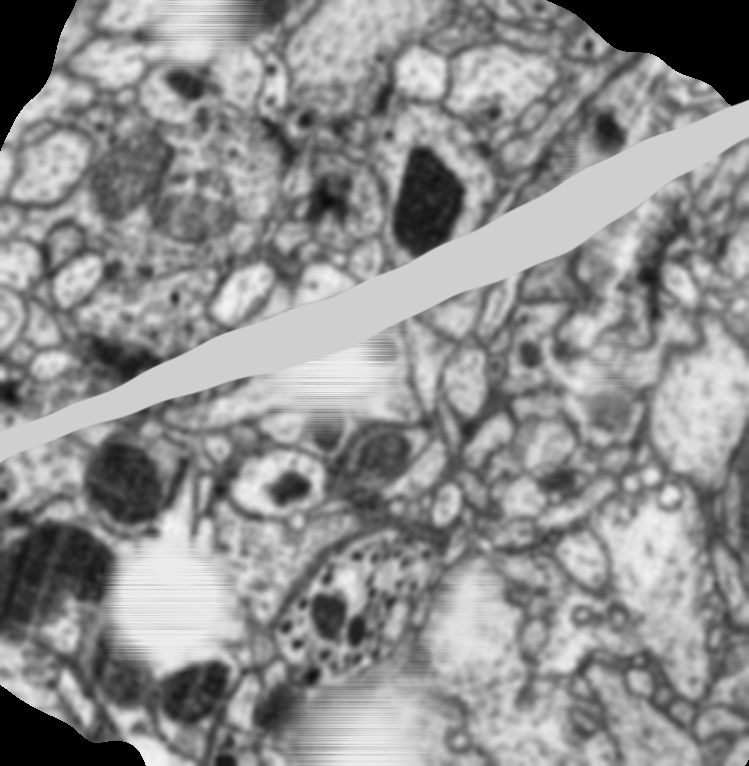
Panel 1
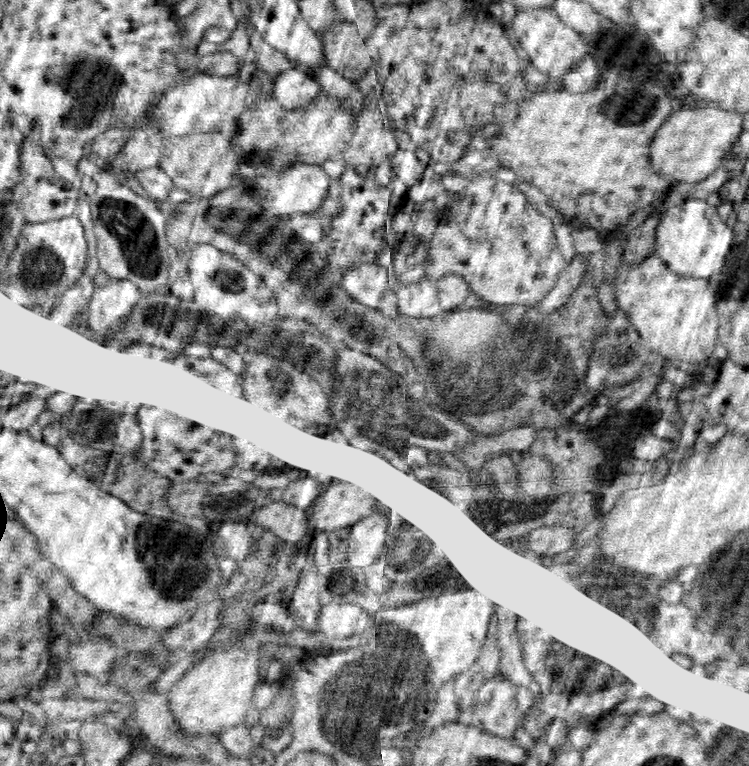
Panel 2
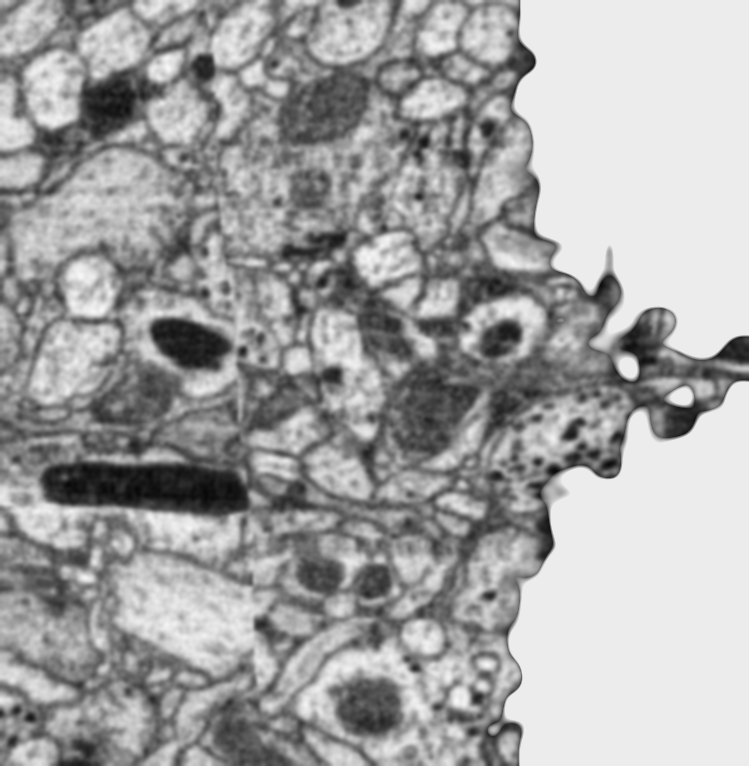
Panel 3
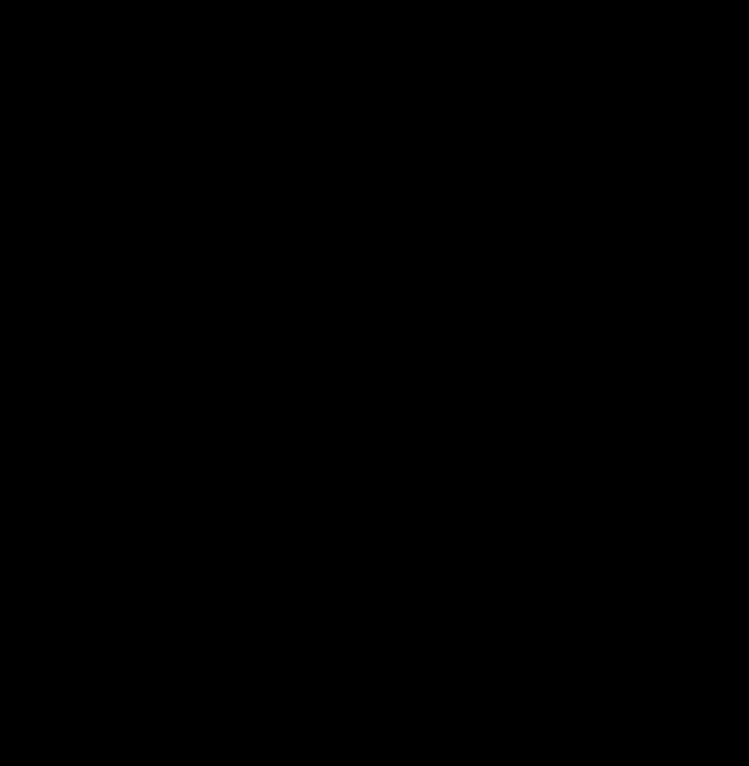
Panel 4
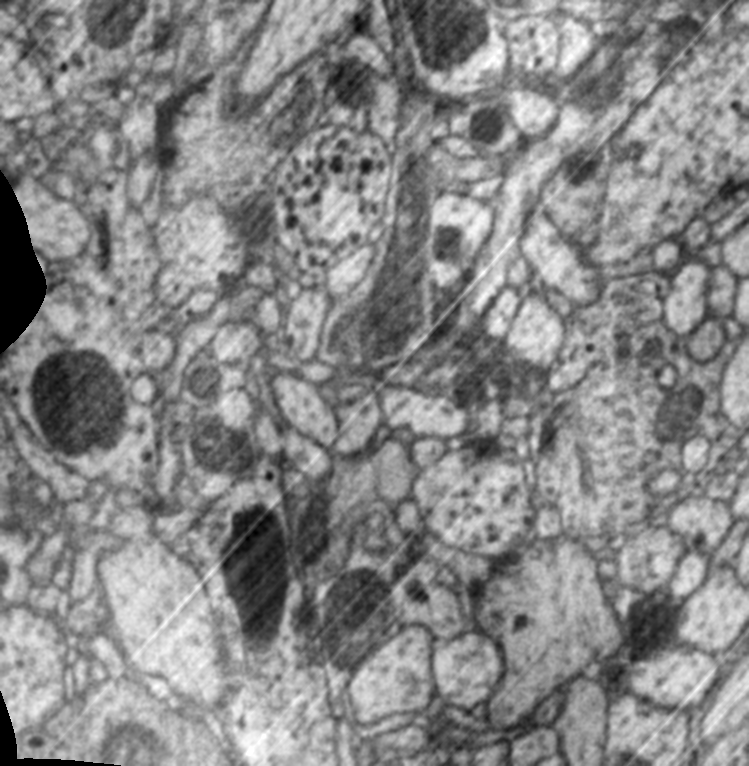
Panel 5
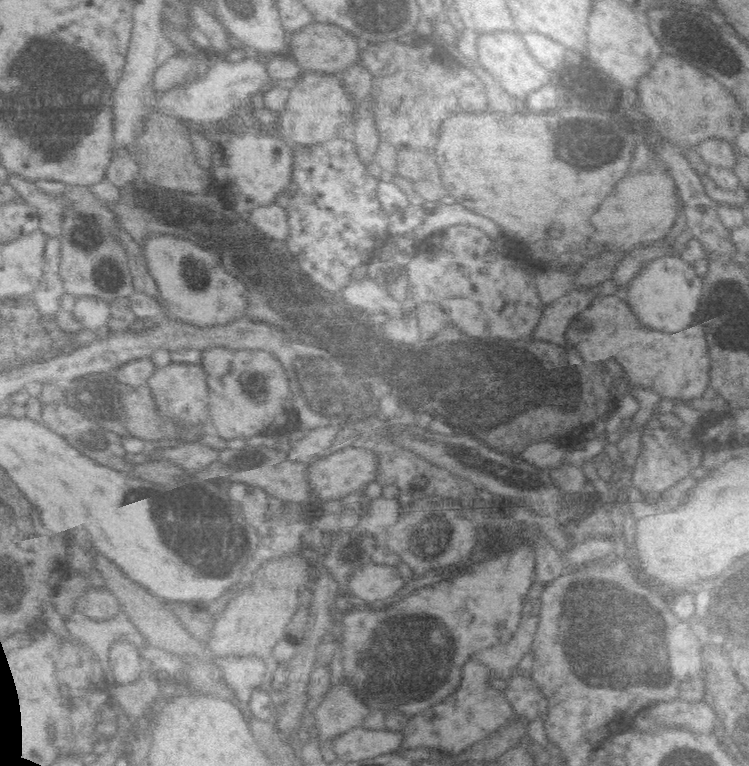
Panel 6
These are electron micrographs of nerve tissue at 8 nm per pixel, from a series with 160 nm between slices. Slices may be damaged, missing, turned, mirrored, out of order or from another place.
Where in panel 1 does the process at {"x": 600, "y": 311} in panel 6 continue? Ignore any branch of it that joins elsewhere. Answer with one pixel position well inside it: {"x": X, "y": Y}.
{"x": 495, "y": 82}

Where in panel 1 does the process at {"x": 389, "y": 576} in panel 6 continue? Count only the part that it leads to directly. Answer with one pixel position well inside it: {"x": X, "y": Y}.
{"x": 578, "y": 551}

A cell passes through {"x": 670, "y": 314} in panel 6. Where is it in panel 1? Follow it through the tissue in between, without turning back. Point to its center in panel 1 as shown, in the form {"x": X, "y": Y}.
{"x": 418, "y": 73}

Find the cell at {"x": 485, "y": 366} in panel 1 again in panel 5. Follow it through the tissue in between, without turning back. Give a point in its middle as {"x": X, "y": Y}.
{"x": 300, "y": 403}

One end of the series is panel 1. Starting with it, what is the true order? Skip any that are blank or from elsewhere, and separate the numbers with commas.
1, 3, 5, 2, 6

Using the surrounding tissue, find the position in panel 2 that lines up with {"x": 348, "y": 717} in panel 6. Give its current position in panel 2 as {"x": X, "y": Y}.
{"x": 325, "y": 756}

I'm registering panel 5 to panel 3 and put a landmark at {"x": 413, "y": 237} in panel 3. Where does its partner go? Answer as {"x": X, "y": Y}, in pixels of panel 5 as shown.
{"x": 541, "y": 338}

